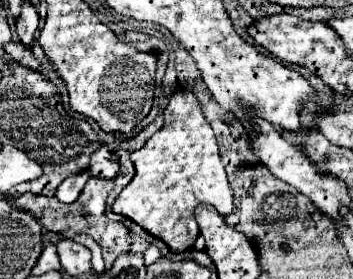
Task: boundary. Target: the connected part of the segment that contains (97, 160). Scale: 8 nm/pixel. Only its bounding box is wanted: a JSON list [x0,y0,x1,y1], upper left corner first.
[90,145,120,179]

